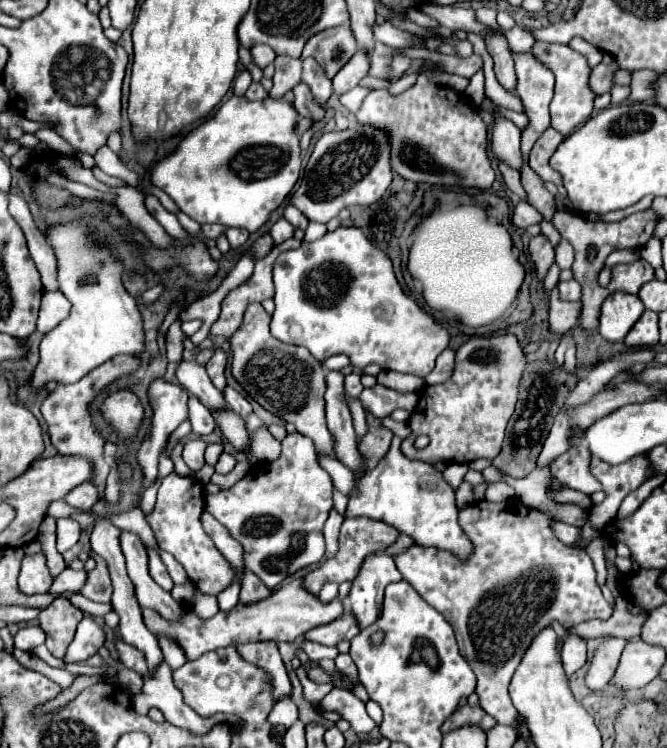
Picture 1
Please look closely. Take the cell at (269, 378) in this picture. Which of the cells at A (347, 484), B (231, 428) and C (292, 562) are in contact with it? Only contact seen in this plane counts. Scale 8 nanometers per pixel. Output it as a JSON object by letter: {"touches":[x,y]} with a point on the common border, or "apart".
{"A":{"touches":[328,456]},"B":"apart","C":{"touches":[310,439]}}

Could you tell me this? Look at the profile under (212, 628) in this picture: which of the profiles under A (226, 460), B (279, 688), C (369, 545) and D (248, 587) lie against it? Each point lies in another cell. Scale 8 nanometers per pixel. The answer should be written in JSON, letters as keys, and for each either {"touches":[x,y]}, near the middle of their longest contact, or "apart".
{"A":"apart","B":{"touches":[257,641]},"C":{"touches":[307,589]},"D":{"touches":[255,601]}}

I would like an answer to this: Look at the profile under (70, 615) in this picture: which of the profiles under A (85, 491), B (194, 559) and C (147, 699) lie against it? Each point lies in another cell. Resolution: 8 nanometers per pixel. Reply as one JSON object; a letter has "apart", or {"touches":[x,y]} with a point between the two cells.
{"A":"apart","B":"apart","C":"apart"}

